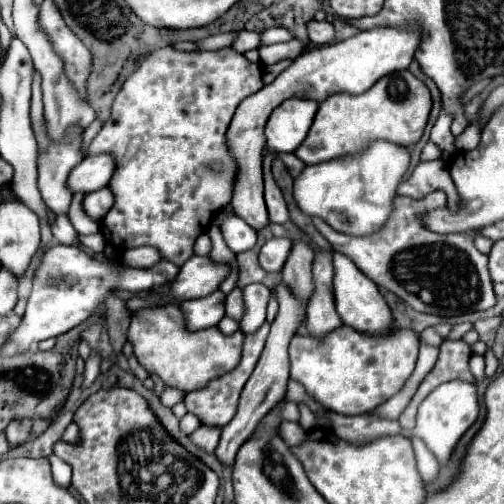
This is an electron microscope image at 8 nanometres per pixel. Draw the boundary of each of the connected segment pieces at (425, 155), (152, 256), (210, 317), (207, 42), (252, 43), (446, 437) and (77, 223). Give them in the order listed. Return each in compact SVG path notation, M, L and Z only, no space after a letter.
M428 141L422 150L420 155L421 161L429 161L429 160L436 160L441 159L442 157L442 149L434 143L434 141Z
M136 247L124 251L122 259L128 267L152 267L154 263L160 261L160 255L154 247Z
M214 291L212 295L200 299L182 301L180 311L184 315L186 331L200 331L208 327L216 327L218 321L224 317L224 293Z
M216 33L216 35L210 35L210 37L206 37L206 39L196 41L196 51L220 49L220 47L230 45L230 41L232 41L232 35L228 35L228 33Z
M242 29L242 31L234 33L234 41L232 41L230 47L234 51L238 51L238 53L246 53L250 49L256 49L258 43L260 43L260 35L252 35L252 33L248 33L248 31Z
M448 381L442 383L438 389L434 389L418 409L416 427L412 429L412 435L424 439L428 449L436 455L438 463L444 463L448 455L452 453L454 445L466 433L466 429L476 421L478 417L478 399L476 399L476 387L466 381Z
M82 193L73 196L68 216L78 234L90 235L100 231L100 224L92 221L82 209Z

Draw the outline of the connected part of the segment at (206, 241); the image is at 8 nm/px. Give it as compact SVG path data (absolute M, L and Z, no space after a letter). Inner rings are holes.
M202 233L198 239L196 239L196 245L194 245L194 253L198 255L208 255L212 251L212 241L206 233Z

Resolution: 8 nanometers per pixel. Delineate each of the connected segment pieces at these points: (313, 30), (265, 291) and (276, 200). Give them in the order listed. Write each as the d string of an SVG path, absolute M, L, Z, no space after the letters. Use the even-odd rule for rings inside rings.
M312 19L306 27L308 27L310 43L314 43L314 45L330 43L334 39L334 27L328 21L316 21L316 19Z
M252 283L252 285L246 285L242 291L244 291L246 311L244 311L244 317L240 321L240 331L252 333L266 319L266 305L270 299L270 289L264 287L262 283Z
M267 155L263 159L264 199L266 199L270 223L286 223L290 219L290 213L288 213L284 195L272 177L271 164L273 160L273 155Z

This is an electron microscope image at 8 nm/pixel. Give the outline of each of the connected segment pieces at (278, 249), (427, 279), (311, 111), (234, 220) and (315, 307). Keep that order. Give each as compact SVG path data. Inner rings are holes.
M274 237L270 241L266 241L266 245L260 251L260 265L266 271L282 271L288 253L290 253L292 241L284 239L284 237Z
M434 191L416 201L410 197L396 197L390 219L374 235L354 237L334 231L322 219L312 219L316 229L330 241L334 251L352 257L358 269L370 277L378 287L384 287L406 301L420 313L438 317L456 317L474 311L486 311L496 305L496 293L488 273L488 257L474 247L474 233L438 235L420 225L418 215L446 205L446 195Z
M286 99L276 107L266 123L266 147L276 153L294 153L308 135L318 111L318 103L310 99Z
M226 215L222 219L220 231L224 235L226 245L230 247L230 251L240 253L240 251L248 251L254 247L256 243L256 231L240 217L236 215Z
M318 249L314 255L314 295L310 295L306 325L310 335L324 337L334 327L340 327L342 321L334 307L332 251Z

